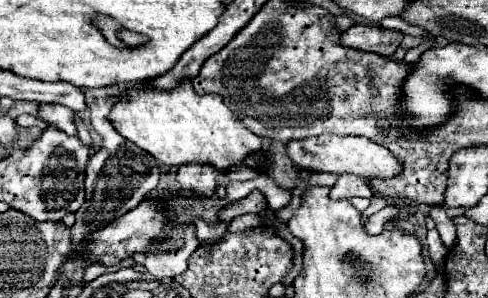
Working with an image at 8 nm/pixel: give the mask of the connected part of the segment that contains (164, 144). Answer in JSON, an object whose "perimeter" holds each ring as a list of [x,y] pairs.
{"perimeter":[[[190,81],[180,83],[180,87],[174,91],[130,85],[128,93],[130,99],[114,103],[108,119],[122,137],[148,151],[158,163],[202,163],[216,167],[224,175],[230,167],[250,161],[256,153],[266,157],[262,147],[264,139],[248,131],[236,119],[236,115],[218,99],[218,95],[194,93]]]}

